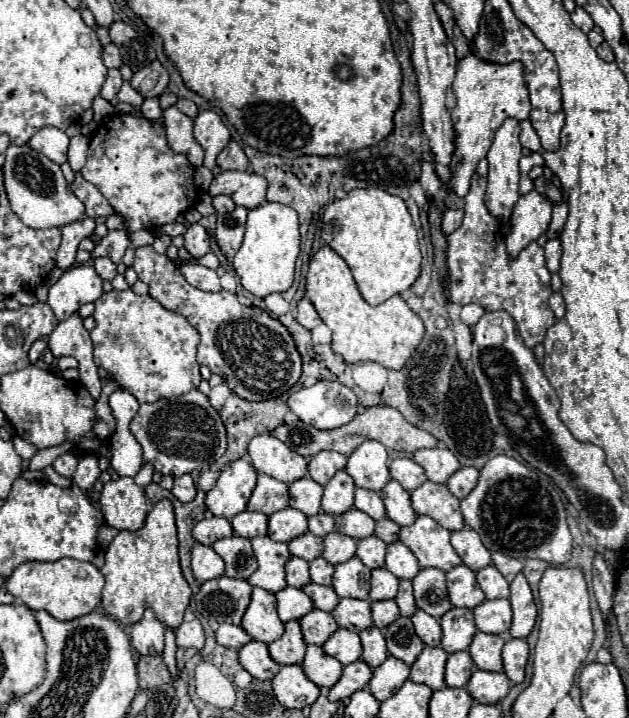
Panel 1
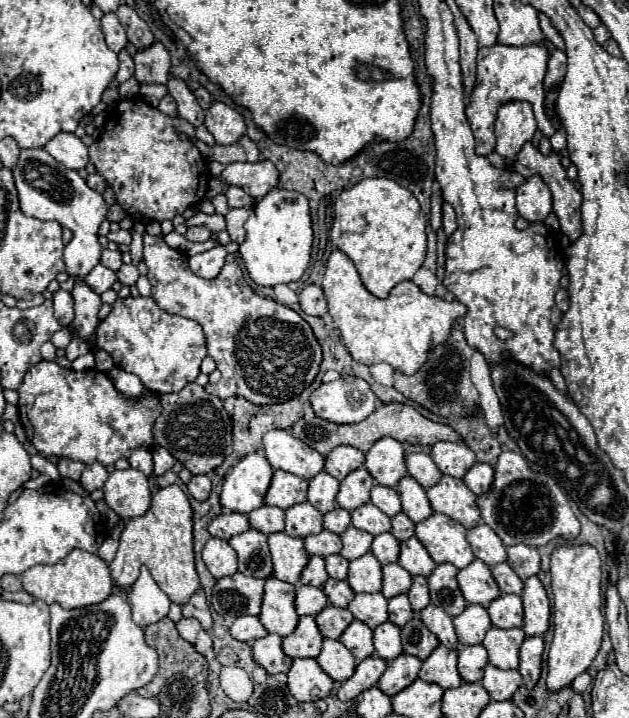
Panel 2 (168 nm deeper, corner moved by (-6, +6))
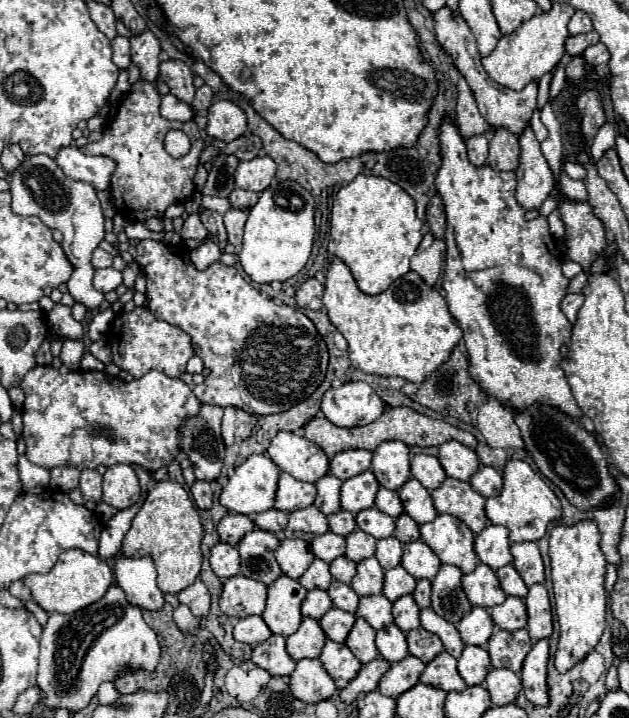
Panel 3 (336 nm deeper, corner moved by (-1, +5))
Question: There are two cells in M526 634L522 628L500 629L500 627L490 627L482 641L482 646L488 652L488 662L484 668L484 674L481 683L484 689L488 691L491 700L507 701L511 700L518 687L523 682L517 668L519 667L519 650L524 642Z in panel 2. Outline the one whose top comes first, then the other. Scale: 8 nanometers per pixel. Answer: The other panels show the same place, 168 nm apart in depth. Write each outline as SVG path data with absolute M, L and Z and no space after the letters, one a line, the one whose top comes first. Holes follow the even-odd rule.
M490 627L482 641L488 652L488 662L502 670L517 670L519 667L519 650L526 634L522 628L500 629Z
M487 662L481 683L488 691L491 700L511 700L523 679L518 670L502 670Z

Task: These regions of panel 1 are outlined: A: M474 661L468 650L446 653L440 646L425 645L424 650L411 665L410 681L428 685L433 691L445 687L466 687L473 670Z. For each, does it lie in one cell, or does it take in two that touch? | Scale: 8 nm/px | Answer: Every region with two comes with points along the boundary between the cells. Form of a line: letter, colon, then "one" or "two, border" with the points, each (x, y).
A: two, border (449, 654), (444, 666), (446, 686)

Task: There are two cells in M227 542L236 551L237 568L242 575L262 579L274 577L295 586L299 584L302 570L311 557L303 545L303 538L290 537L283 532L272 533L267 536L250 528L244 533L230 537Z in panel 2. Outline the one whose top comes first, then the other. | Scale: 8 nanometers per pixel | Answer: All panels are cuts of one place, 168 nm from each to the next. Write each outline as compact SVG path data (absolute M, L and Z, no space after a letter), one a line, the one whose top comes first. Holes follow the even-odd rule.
M250 528L227 542L236 551L239 573L262 579L271 577L273 566L267 535Z
M277 532L267 536L267 542L273 566L271 577L297 586L311 557L303 545L303 538Z

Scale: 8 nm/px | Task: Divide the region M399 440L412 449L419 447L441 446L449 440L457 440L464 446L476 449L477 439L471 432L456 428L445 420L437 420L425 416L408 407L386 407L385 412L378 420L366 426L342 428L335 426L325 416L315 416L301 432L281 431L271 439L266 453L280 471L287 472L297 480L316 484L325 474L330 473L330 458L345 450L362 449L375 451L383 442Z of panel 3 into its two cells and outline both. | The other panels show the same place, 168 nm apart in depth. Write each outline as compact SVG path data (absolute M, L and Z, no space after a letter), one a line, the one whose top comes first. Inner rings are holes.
M387 406L385 412L383 412L378 420L366 426L357 426L355 428L335 426L330 420L325 419L324 415L315 416L301 429L301 433L304 434L307 440L318 444L329 459L334 458L336 454L345 450L362 449L375 451L378 446L388 440L399 440L412 449L426 446L439 447L444 442L449 442L449 440L457 440L457 442L461 442L464 446L476 449L478 443L471 432L456 428L456 426L448 424L443 419L437 420L433 417L425 416L408 407Z
M281 431L271 439L266 451L280 471L297 480L316 484L330 473L330 459L323 449L301 432Z

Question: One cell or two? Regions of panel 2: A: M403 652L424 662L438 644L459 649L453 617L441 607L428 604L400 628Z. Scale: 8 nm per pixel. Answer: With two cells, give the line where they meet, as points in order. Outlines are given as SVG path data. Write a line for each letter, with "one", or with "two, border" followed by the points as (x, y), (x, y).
A: two, border (419, 615), (423, 624), (437, 638), (439, 643)

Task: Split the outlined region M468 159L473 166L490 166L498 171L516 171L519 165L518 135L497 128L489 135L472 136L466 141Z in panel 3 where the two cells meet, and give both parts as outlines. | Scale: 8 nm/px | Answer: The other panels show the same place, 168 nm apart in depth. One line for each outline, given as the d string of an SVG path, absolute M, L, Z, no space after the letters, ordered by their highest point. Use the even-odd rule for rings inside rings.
M497 128L489 134L486 165L498 171L516 171L519 165L520 146L518 135L505 128Z
M489 135L472 136L466 141L468 159L473 166L486 166Z

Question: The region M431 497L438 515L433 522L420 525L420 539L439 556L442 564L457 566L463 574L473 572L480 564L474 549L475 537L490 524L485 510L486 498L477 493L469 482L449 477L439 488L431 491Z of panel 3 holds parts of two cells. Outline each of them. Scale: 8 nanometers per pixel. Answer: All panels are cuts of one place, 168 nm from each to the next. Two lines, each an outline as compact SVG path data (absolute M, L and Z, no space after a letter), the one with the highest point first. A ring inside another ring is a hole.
M448 477L439 488L431 491L431 497L437 513L459 518L475 535L490 524L485 510L486 498L477 493L469 482Z
M440 514L433 522L420 525L420 539L439 556L442 564L457 566L463 574L480 564L474 543L476 535L459 518Z

